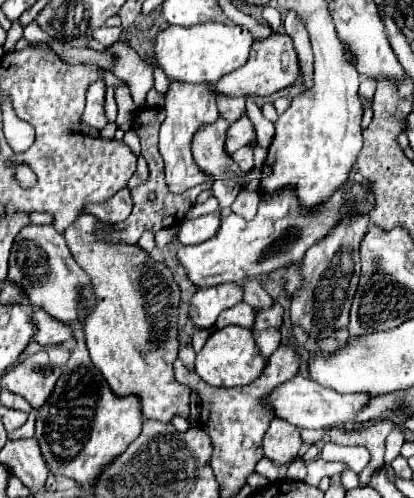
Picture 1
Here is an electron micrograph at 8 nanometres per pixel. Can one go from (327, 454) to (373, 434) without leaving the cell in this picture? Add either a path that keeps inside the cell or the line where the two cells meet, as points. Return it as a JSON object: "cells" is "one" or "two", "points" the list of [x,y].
{"cells":"two","points":[[330,442],[341,446],[364,446],[370,452],[370,462],[368,463],[368,465],[366,465],[366,468],[361,473],[358,474]]}

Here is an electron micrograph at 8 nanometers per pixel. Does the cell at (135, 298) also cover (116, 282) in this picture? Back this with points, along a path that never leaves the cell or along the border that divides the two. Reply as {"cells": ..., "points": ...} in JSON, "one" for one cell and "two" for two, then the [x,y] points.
{"cells":"one","points":[[126,292]]}

